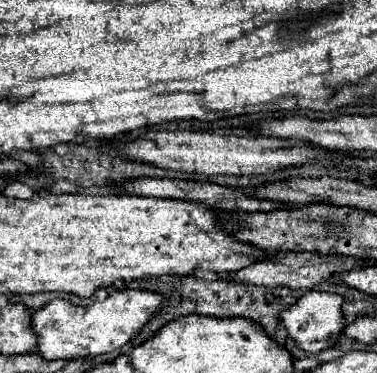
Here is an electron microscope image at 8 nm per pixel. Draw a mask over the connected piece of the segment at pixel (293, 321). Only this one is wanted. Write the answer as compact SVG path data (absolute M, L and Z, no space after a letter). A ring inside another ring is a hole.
M308 291L304 293L304 297L298 299L298 303L294 303L294 307L288 307L286 311L278 313L278 321L298 349L318 353L322 349L332 347L334 339L342 335L342 297L324 291Z

